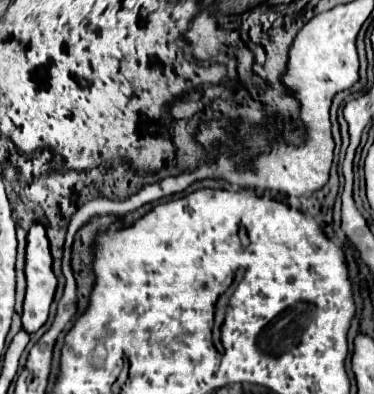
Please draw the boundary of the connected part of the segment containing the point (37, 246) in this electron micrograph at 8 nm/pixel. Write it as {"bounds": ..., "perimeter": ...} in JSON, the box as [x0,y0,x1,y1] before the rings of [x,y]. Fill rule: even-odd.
{"bounds":[22,223,56,333],"perimeter":[[[36,223],[28,231],[28,247],[26,247],[26,299],[24,299],[24,313],[22,313],[22,329],[26,333],[36,333],[48,319],[50,305],[54,301],[56,293],[56,275],[52,271],[52,255],[50,255],[50,243],[44,231],[42,223]]]}

